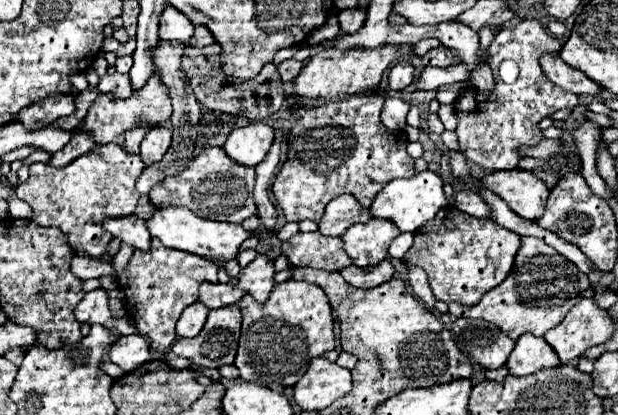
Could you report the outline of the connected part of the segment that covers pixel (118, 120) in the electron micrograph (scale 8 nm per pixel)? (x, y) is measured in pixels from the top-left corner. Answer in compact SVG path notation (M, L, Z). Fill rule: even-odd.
M152 75L142 89L134 91L127 99L116 99L112 95L100 93L98 99L92 103L92 107L88 109L88 115L86 115L80 131L88 133L94 139L94 143L98 143L98 145L106 145L106 143L124 145L124 133L128 129L132 129L137 121L158 127L170 119L170 113L172 113L172 105L170 105L168 89L160 83L158 75Z

